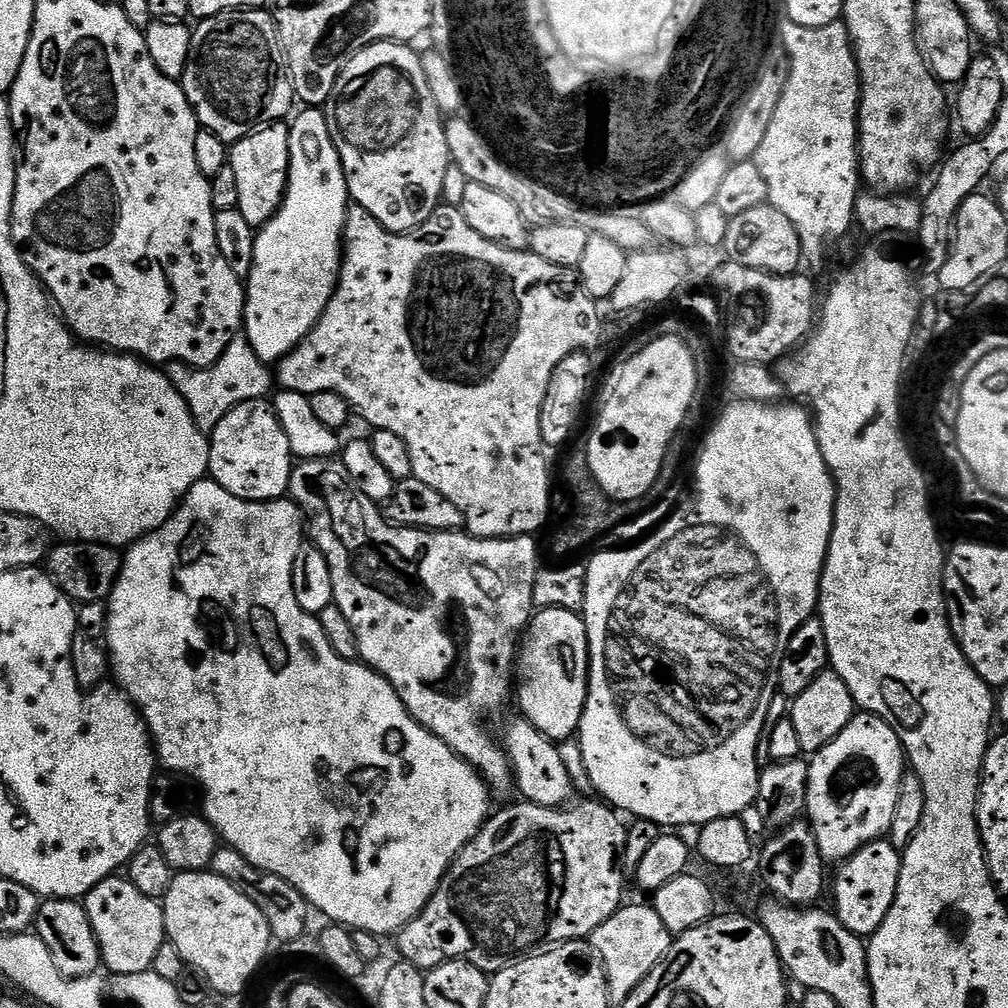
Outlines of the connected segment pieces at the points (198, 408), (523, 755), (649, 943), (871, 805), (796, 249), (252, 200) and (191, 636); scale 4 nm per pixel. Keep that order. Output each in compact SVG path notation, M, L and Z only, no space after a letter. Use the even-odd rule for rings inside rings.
M241 334L231 340L230 345L223 351L218 362L206 368L194 368L188 364L172 361L165 365L164 373L169 382L183 396L183 400L187 402L187 408L191 412L191 416L195 420L195 424L199 429L210 434L216 428L218 422L222 420L230 412L240 404L250 400L258 400L267 397L270 388L274 386L274 376L271 369L260 360L254 352L254 348L250 346L247 336Z
M517 718L508 724L502 735L504 751L512 763L512 775L515 787L529 804L559 808L573 799L574 789L570 782L570 774L566 774L566 766L562 766L562 754L559 747L546 734L542 734L529 720Z
M625 903L606 922L598 926L590 937L593 950L599 956L606 982L608 983L608 998L613 1005L623 1006L626 998L634 994L634 990L648 977L650 970L658 966L660 959L670 950L674 934L666 930L662 918L658 918L651 903L628 904Z
M863 710L857 711L856 715L852 717L851 722L846 726L846 730L842 730L842 734L838 734L838 738L834 738L834 742L830 742L821 752L817 752L811 757L810 763L808 764L806 820L807 823L812 825L812 833L818 842L818 850L822 854L824 861L832 866L839 865L841 862L850 859L858 850L865 848L866 845L873 844L874 841L887 837L890 826L894 822L894 806L898 806L898 790L900 789L900 783L902 782L905 771L906 757L898 734L894 734L894 730L885 720Z
M772 204L754 206L754 210L746 210L742 214L731 217L728 221L726 238L722 245L723 251L728 251L727 259L734 264L750 266L754 270L768 272L772 276L794 276L801 271L804 255L798 238L798 230L782 210L778 210Z
M284 122L265 124L230 148L230 166L238 178L238 208L254 229L261 229L280 209L288 188L288 129Z
M205 478L194 482L194 486L190 486L190 490L184 495L184 499L180 501L180 505L172 513L172 517L160 528L155 528L149 536L143 536L141 540L136 541L135 544L131 545L123 553L120 562L120 573L106 601L108 609L106 647L110 661L110 672L114 680L116 676L117 681L115 680L115 683L128 693L129 700L140 709L141 716L144 717L145 722L148 724L148 734L152 737L157 761L163 767L165 764L169 768L165 768L169 773L183 774L185 777L193 776L200 783L200 788L204 791L204 809L202 809L202 815L204 819L212 823L212 828L215 830L217 837L227 847L233 848L238 854L242 854L242 858L246 858L246 862L258 866L258 870L269 872L270 874L278 874L278 878L290 882L290 886L294 886L294 890L298 890L298 894L302 894L315 911L317 908L322 915L329 916L327 919L331 923L347 926L352 930L366 930L375 936L387 938L388 935L391 937L393 934L399 934L427 906L432 895L438 890L442 878L448 872L448 867L456 861L457 854L464 849L466 842L470 842L478 834L478 830L490 815L490 809L488 809L490 789L485 784L484 777L472 765L467 764L458 754L454 754L454 750L450 750L450 746L446 746L446 742L442 742L442 738L430 734L430 730L422 727L408 713L406 706L402 706L402 698L398 698L394 686L390 686L390 682L386 678L382 678L382 674L378 674L363 662L338 658L338 654L334 654L334 650L330 646L326 634L322 634L322 626L319 619L311 616L306 610L302 610L302 606L298 606L298 598L294 598L294 586L292 585L292 563L298 554L305 532L306 525L302 519L300 507L291 498L281 498L279 500L243 500L234 494L230 494L230 490L226 490L217 480Z

